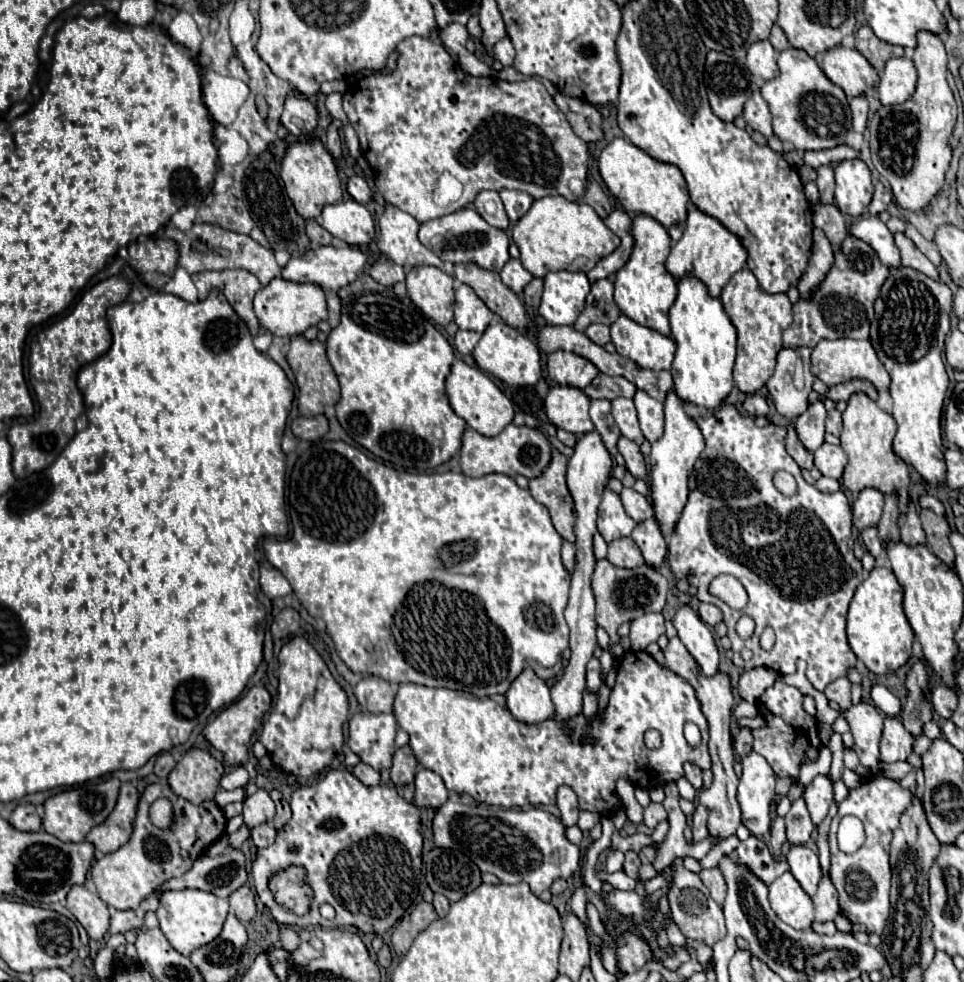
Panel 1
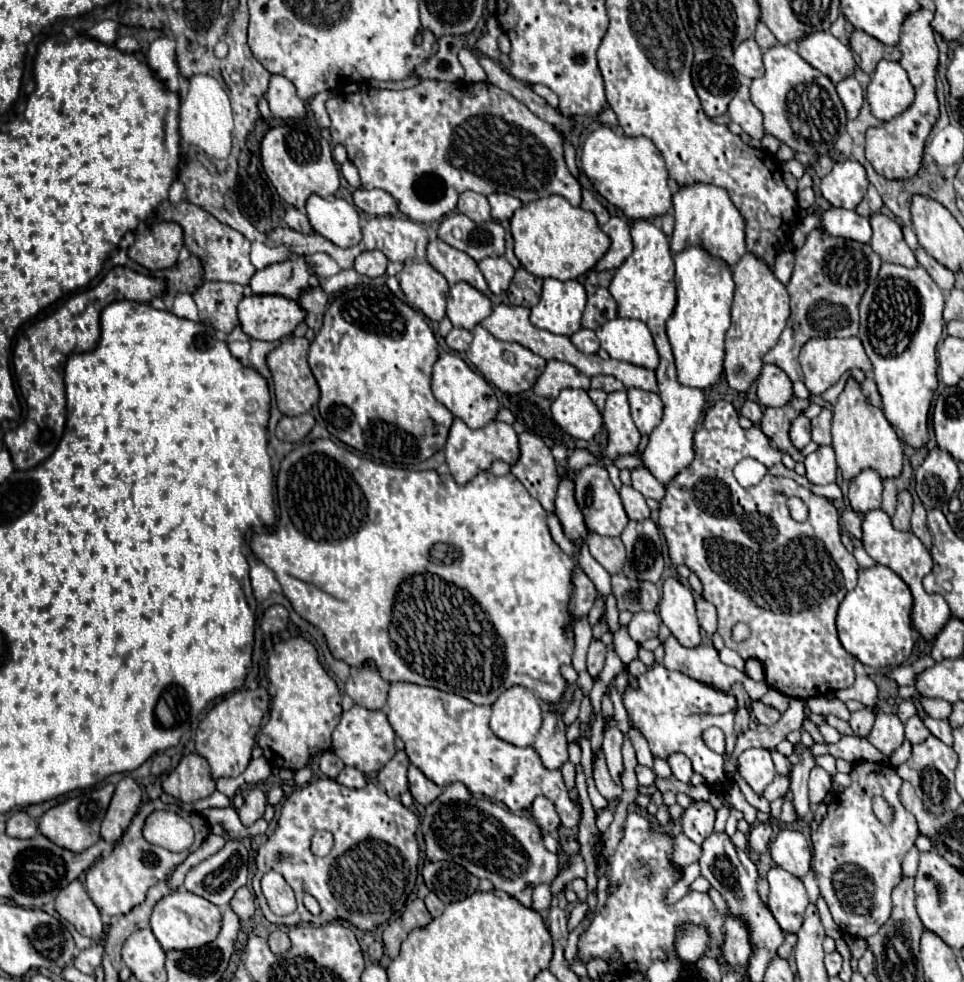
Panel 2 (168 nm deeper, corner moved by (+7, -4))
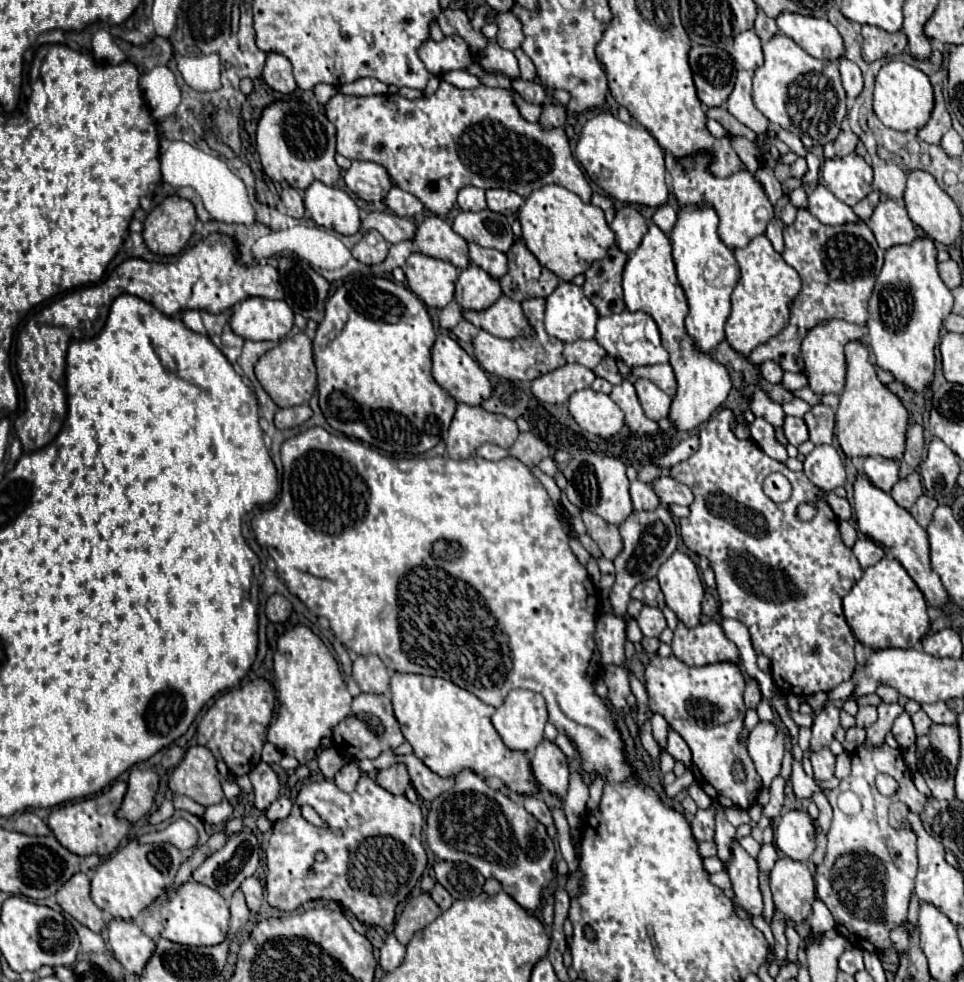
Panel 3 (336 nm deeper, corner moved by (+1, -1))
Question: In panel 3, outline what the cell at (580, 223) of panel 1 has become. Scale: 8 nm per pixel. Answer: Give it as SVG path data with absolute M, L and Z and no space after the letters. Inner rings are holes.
M548 184L542 190L532 192L524 206L518 212L518 220L522 224L522 238L526 248L538 258L538 262L544 268L550 268L560 280L570 282L576 274L582 274L594 260L600 260L610 246L614 246L614 232L604 220L604 212L592 204L584 204L574 192L558 186L558 184Z

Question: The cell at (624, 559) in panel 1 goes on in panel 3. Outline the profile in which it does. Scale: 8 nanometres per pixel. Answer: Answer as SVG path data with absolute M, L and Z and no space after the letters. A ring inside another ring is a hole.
M582 512L582 520L586 526L586 532L602 550L602 556L608 560L614 560L618 552L622 552L622 536L618 526L604 522L600 516L592 512Z

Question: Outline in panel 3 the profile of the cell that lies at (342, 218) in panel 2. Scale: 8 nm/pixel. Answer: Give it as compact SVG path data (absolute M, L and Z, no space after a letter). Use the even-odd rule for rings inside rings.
M312 182L304 192L304 206L312 220L322 228L336 230L344 236L352 236L360 228L360 210L356 202L340 188Z

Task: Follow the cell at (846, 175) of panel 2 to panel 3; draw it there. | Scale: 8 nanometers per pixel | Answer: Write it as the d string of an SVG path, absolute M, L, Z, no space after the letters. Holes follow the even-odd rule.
M858 154L826 160L822 166L824 186L848 206L858 204L872 192L872 168Z

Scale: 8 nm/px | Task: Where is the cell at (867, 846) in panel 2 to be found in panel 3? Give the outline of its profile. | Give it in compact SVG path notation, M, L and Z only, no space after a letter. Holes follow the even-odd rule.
M884 744L882 748L872 750L856 748L852 752L850 776L844 778L836 790L830 790L828 800L834 808L834 816L828 830L826 856L814 876L818 898L830 908L836 920L836 930L852 946L880 954L882 950L892 946L888 932L906 920L908 902L914 892L914 878L918 870L914 830L910 828L910 824L892 828L888 824L888 806L894 800L920 806L920 792L914 788L902 752ZM880 772L890 774L900 786L898 792L890 798L882 796L874 786L874 778ZM844 790L852 790L862 802L862 810L854 816L844 814L836 804L838 794Z

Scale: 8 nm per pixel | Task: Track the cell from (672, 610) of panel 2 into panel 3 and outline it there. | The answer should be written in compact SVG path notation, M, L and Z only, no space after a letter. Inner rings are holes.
M674 552L658 572L660 588L666 596L666 606L678 616L682 624L694 628L700 624L704 588L690 556Z

